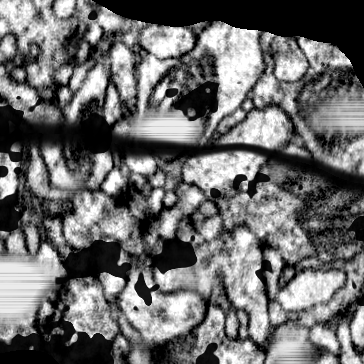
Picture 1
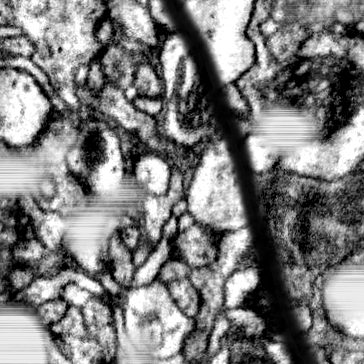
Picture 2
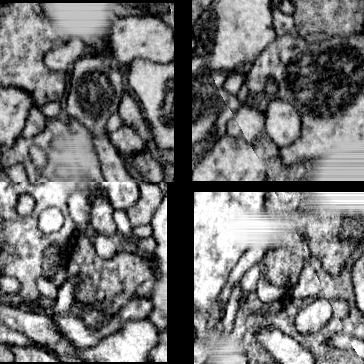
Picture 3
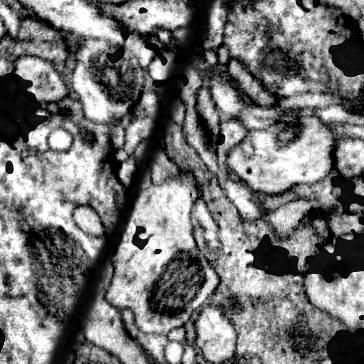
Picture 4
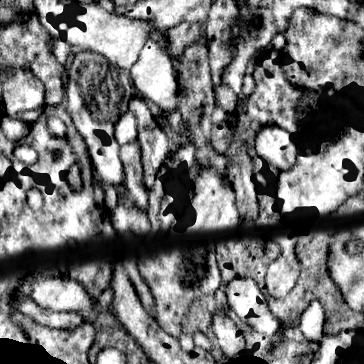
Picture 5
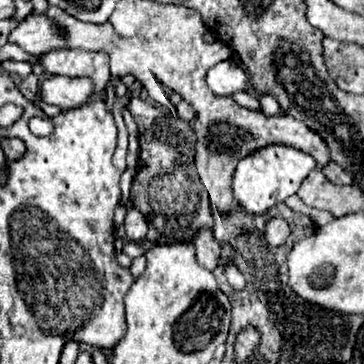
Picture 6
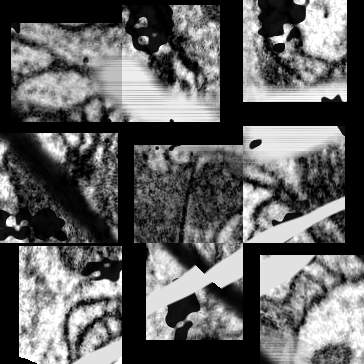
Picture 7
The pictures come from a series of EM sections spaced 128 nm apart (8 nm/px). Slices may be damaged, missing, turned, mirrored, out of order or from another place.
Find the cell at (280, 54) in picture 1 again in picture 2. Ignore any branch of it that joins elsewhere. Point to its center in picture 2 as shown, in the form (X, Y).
(318, 10)

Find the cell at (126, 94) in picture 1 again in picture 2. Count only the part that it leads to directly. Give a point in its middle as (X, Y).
(134, 18)

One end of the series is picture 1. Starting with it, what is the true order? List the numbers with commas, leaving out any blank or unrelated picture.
1, 2, 3, 5, 4, 6, 7

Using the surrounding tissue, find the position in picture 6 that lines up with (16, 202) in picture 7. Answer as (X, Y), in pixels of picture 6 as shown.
(11, 258)

